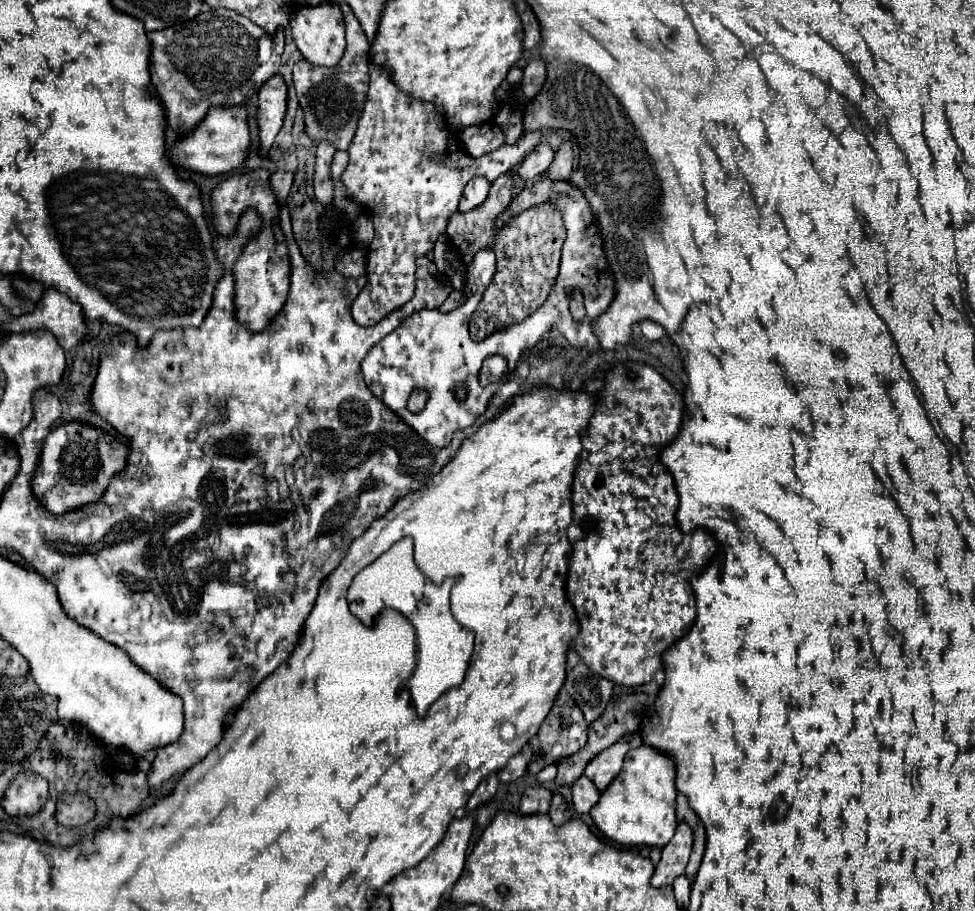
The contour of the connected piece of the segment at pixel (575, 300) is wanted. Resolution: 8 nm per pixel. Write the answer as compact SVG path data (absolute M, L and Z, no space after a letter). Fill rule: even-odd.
M572 289L570 291L570 293L571 293L570 311L571 311L572 315L575 316L575 318L577 318L577 320L581 320L581 316L583 316L583 314L586 314L585 308L583 306L583 298L580 295L576 296L576 293L574 293L572 295L572 291L576 291L576 289Z

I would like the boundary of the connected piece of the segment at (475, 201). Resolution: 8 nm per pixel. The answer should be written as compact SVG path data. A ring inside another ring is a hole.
M475 176L473 180L469 180L469 184L463 190L459 212L467 212L467 210L479 206L485 200L485 196L487 196L489 186L491 184L489 184L489 180L485 180L485 176Z

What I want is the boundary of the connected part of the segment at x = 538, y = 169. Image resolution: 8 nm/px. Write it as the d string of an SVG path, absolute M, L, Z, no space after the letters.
M545 142L545 144L539 144L533 152L529 152L529 156L525 156L523 164L519 166L519 176L525 178L525 180L533 180L533 178L539 178L541 174L547 172L547 168L551 166L555 158L555 150Z

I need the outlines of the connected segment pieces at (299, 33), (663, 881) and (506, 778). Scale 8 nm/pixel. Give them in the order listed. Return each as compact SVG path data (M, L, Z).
M323 2L317 6L298 6L290 14L289 26L295 46L309 62L317 66L333 66L341 60L345 52L345 26L339 4Z
M681 822L677 826L675 836L661 852L661 862L655 866L655 874L651 878L653 886L673 884L673 880L685 872L691 854L691 844L693 844L693 832L685 822Z
M525 744L523 750L519 754L515 754L509 764L497 774L501 782L515 782L517 778L521 778L529 766L529 760L531 760L531 746Z

